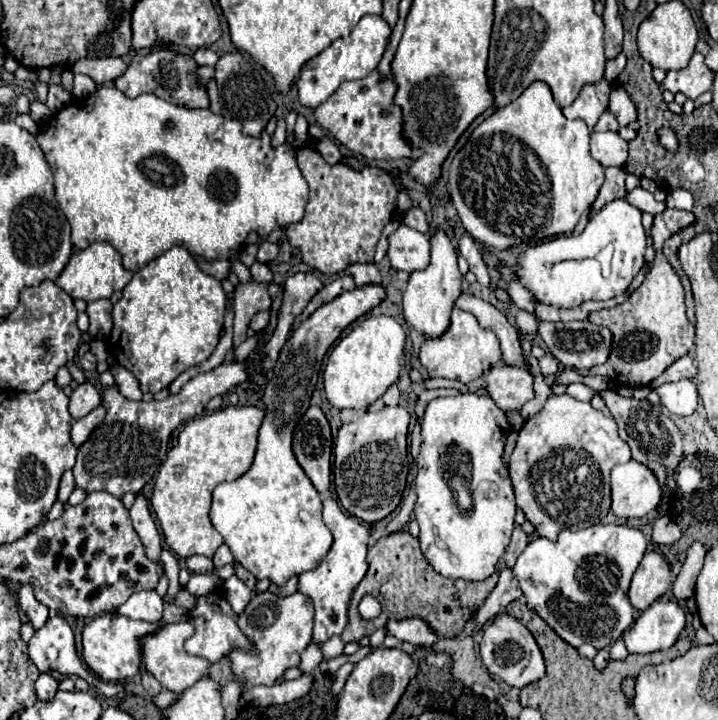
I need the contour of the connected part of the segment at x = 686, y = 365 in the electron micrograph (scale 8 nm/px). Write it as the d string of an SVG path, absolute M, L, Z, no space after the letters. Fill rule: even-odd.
M684 355L680 359L676 359L656 381L652 381L650 387L668 383L668 381L680 381L680 379L692 379L696 375L696 363L692 359L692 355Z

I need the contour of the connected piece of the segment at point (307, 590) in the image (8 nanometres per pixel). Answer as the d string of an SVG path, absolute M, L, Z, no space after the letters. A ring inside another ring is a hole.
M326 497L322 501L322 519L326 527L334 535L334 543L328 551L328 555L320 561L320 565L314 571L300 573L298 591L308 595L314 606L314 627L312 639L316 643L328 641L332 635L340 636L342 629L348 623L348 601L354 591L354 587L362 581L366 575L368 563L366 563L366 549L368 549L368 529L366 525L356 519L354 515L348 515L342 511L342 507L336 503L336 499Z

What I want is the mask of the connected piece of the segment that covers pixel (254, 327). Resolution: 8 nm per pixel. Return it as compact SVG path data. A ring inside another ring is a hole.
M260 311L260 313L256 313L256 315L252 317L252 321L250 321L250 331L254 331L254 333L262 331L262 329L268 325L268 321L270 321L270 311Z

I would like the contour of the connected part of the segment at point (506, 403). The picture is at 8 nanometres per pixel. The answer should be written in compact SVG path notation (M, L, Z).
M496 365L486 371L486 391L502 411L520 409L534 397L534 377L518 367Z

